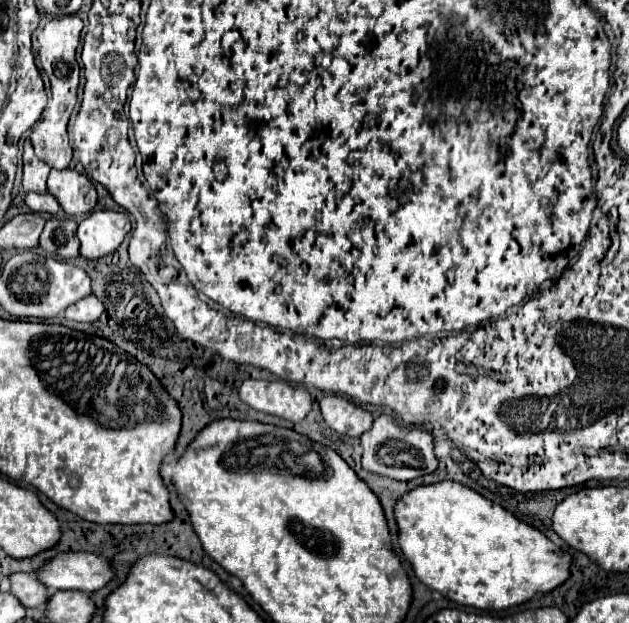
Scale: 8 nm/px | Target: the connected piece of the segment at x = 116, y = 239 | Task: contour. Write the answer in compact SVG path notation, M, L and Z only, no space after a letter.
M99 210L89 214L77 228L77 236L81 240L81 256L103 258L113 254L129 230L131 220L125 212Z

